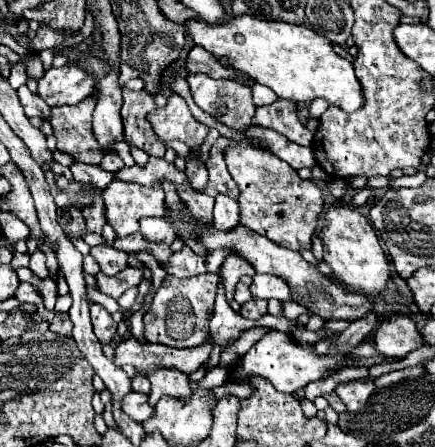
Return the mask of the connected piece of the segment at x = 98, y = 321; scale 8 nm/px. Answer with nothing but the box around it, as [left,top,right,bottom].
[91,303,117,343]

